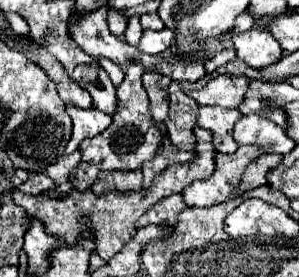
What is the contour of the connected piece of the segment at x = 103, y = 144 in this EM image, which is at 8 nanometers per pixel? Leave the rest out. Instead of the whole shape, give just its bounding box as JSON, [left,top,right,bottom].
[73,64,161,190]

